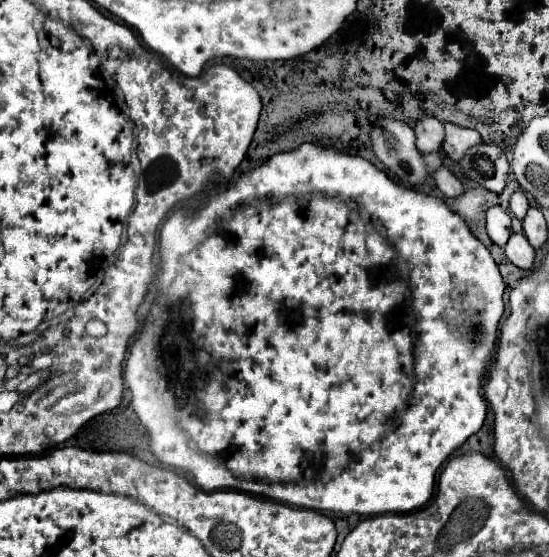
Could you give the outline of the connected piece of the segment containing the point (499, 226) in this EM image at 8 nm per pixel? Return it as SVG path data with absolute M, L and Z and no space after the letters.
M494 206L486 212L486 228L488 228L490 240L496 246L504 248L504 244L508 242L512 230L510 230L510 216L500 206Z

